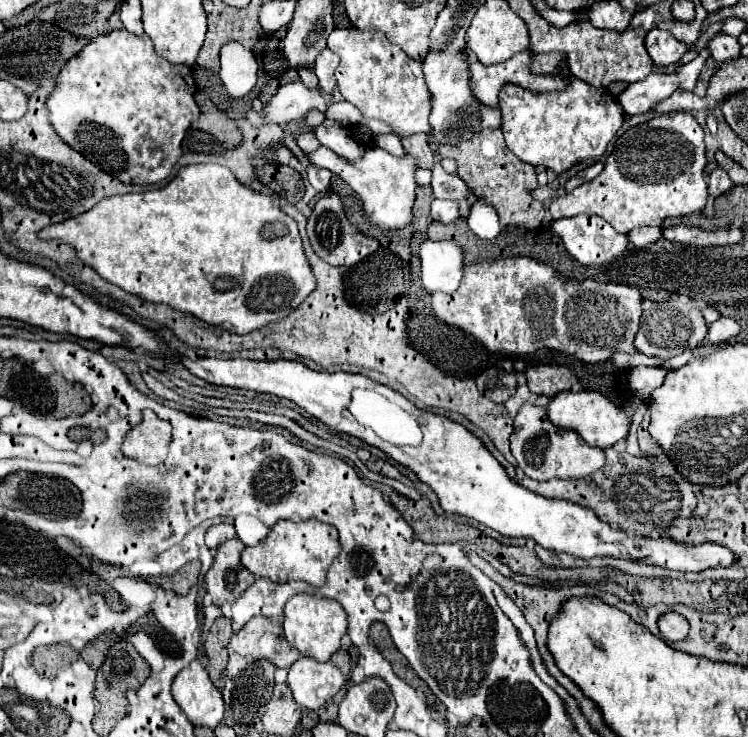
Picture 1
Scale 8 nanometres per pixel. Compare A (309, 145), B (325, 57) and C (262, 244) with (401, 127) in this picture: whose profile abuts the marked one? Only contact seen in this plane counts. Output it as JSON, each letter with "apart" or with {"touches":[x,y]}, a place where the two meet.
{"A":"apart","B":{"touches":[337,66]},"C":"apart"}

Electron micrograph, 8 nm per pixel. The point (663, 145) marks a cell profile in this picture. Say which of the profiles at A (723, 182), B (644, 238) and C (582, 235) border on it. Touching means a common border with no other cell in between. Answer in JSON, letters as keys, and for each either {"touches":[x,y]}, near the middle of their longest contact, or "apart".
{"A":{"touches":[707,193]},"B":{"touches":[644,226]},"C":{"touches":[595,215]}}

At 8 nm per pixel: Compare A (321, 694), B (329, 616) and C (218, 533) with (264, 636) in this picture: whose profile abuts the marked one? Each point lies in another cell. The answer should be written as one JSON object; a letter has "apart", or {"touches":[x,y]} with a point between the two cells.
{"A":{"touches":[294,662]},"B":{"touches":[290,644]},"C":"apart"}

